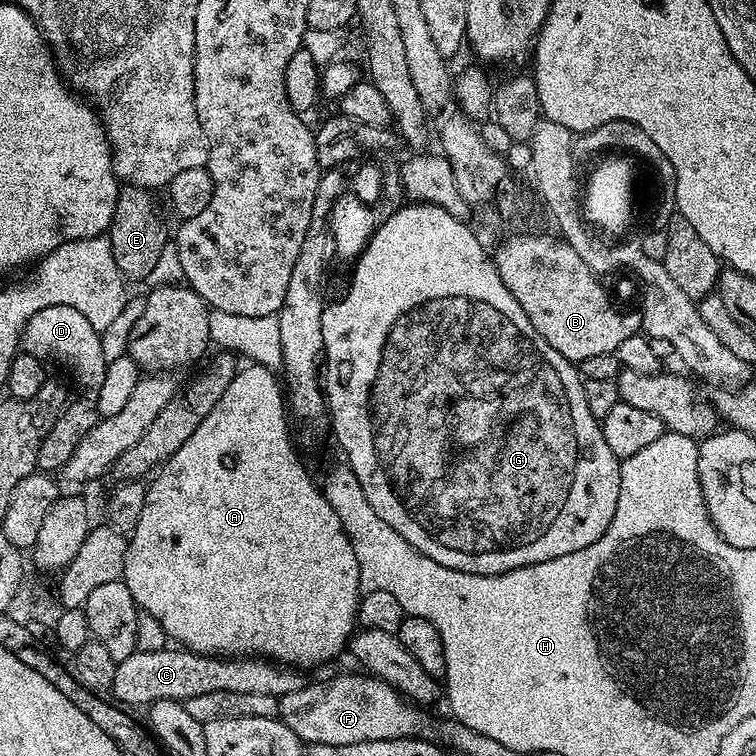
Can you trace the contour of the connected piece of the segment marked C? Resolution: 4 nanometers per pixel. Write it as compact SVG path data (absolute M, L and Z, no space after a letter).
M169 646L149 652L136 651L130 654L130 658L117 663L111 695L124 706L147 706L159 700L183 702L198 698L201 694L214 694L218 690L226 690L230 694L270 694L279 698L304 688L305 677L300 677L303 675L292 674L296 676L288 676L284 680L283 667L263 668L262 665L251 664L248 660L251 659L206 656L180 646Z

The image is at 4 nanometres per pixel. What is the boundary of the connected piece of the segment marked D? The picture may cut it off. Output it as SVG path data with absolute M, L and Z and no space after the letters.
M52 306L44 307L30 318L21 336L21 349L45 362L61 362L80 388L83 399L94 402L106 378L109 361L102 340L101 333L74 307Z

